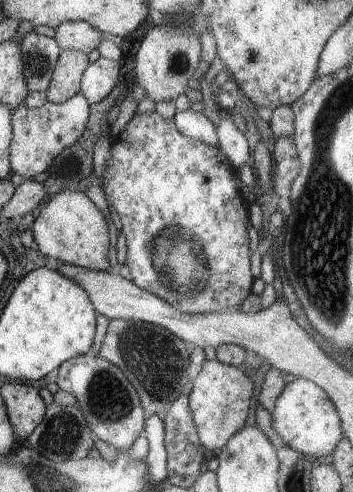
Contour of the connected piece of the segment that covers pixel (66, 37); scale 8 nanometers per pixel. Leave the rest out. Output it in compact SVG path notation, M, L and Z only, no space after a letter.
M64 21L55 29L54 39L61 49L93 52L101 44L103 33L85 21Z

